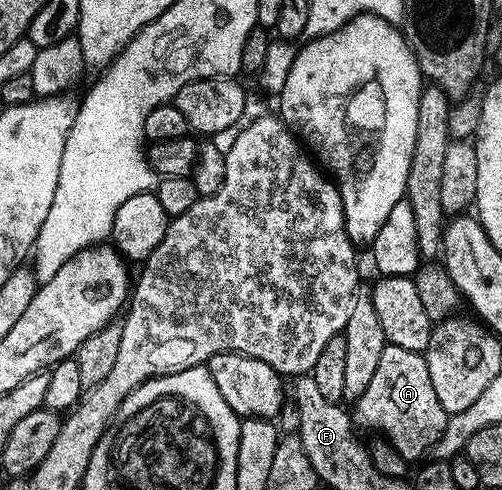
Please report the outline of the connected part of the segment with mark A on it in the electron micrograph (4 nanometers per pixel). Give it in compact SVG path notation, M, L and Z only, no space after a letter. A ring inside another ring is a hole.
M386 344L379 367L375 367L371 383L367 383L367 391L359 395L351 409L354 426L378 429L377 433L408 463L413 463L416 457L424 458L432 450L449 418L435 395L424 356L391 344Z

